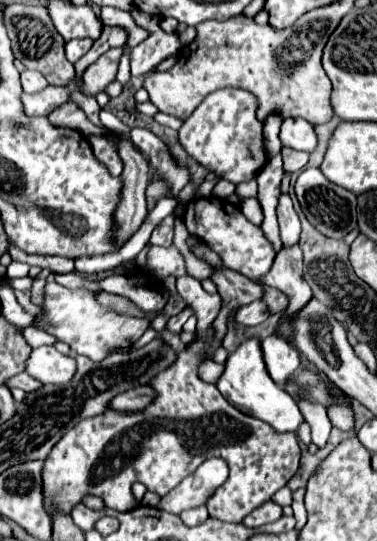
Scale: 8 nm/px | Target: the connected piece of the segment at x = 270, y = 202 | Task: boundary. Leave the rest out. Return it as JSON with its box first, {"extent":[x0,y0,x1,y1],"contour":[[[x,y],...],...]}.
{"extent":[258,156,284,252],"contour":[[[276,156],[272,158],[262,172],[258,174],[258,200],[262,204],[264,210],[264,222],[262,222],[262,230],[264,236],[272,242],[274,252],[280,252],[282,242],[280,242],[280,234],[278,234],[278,218],[276,218],[276,206],[280,200],[280,182],[284,178],[284,170],[282,170],[282,158]]]}

